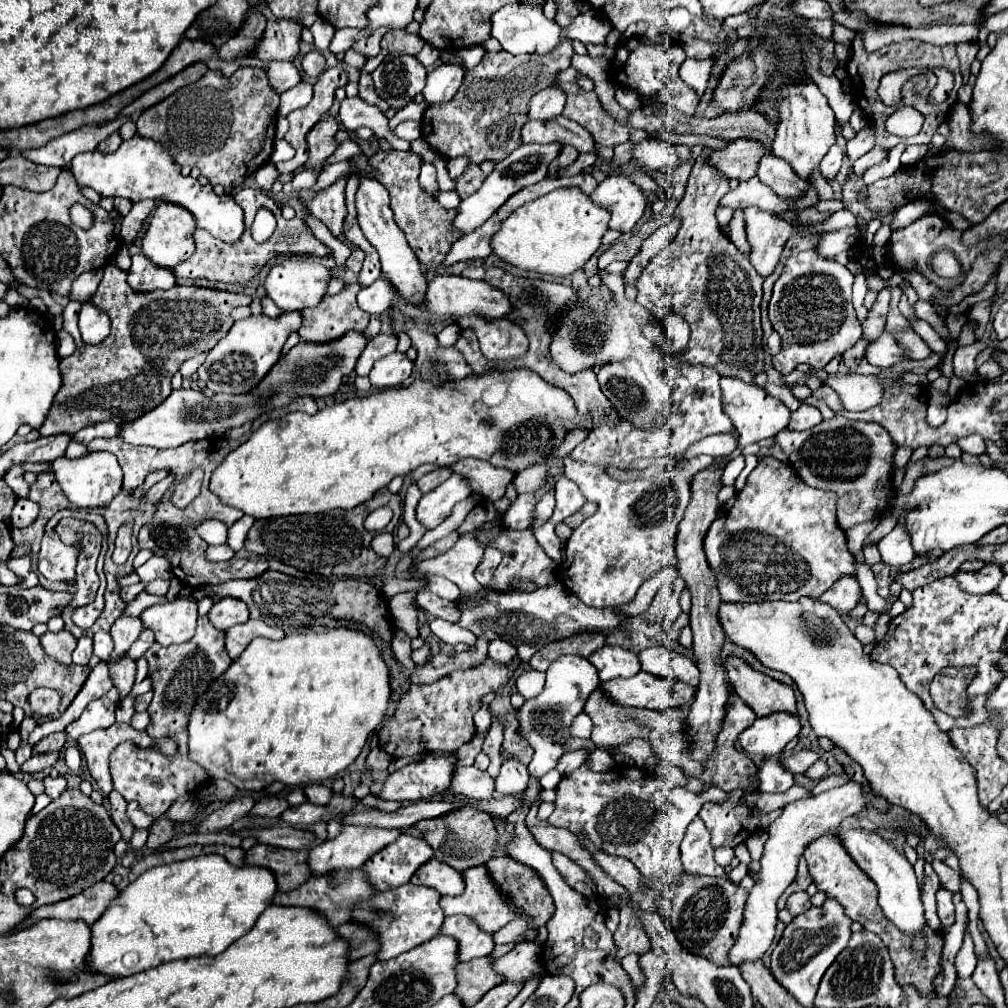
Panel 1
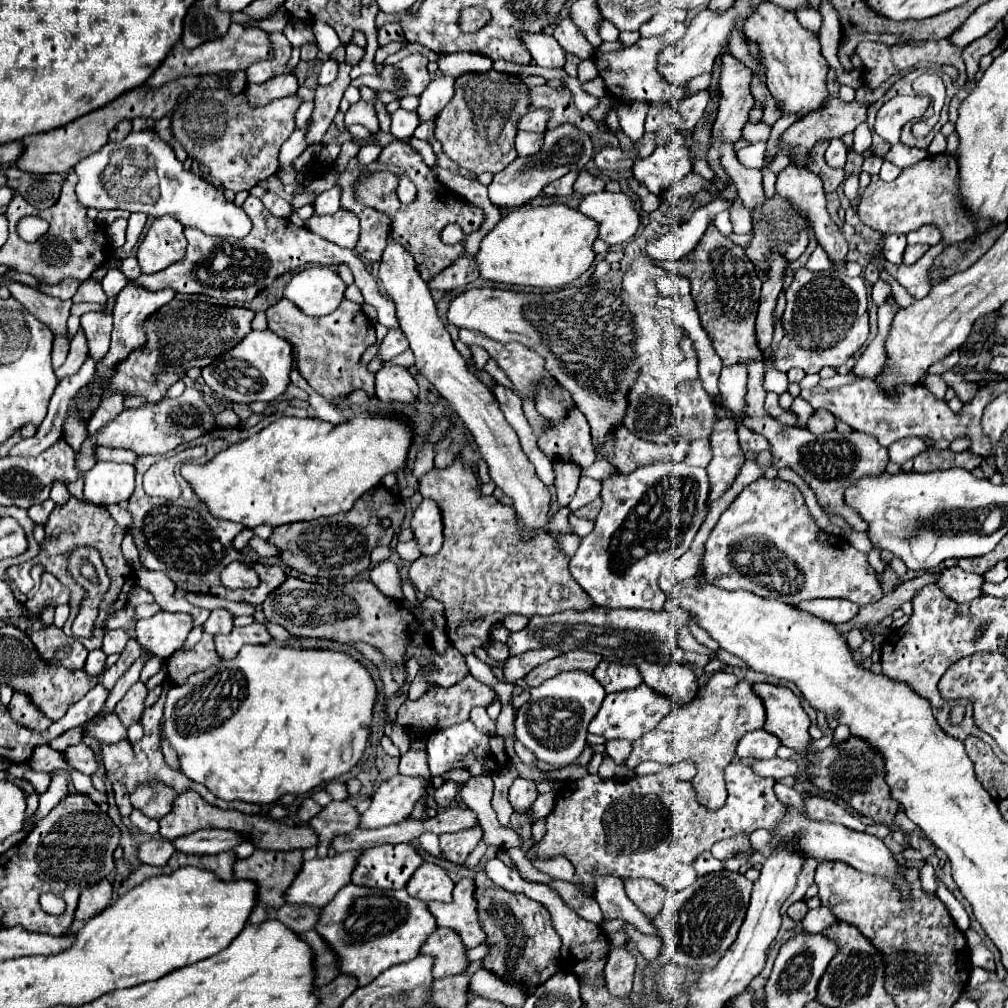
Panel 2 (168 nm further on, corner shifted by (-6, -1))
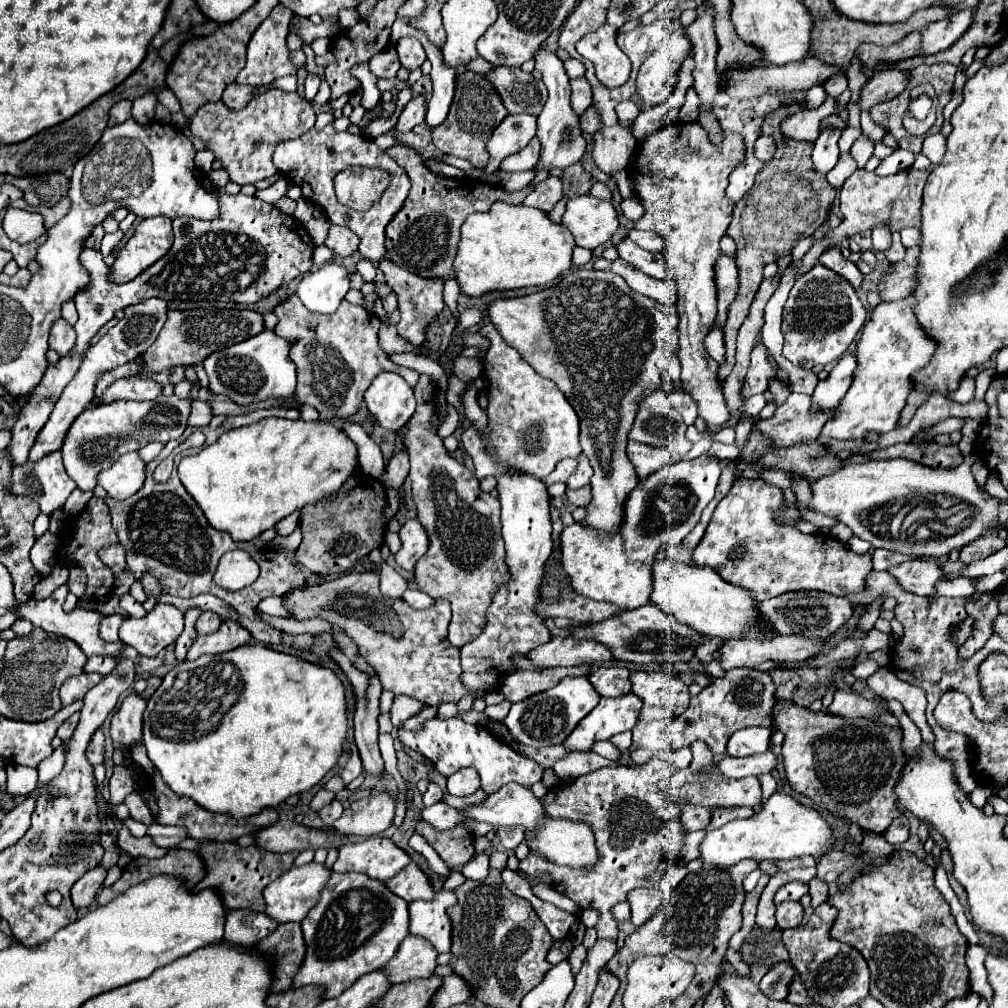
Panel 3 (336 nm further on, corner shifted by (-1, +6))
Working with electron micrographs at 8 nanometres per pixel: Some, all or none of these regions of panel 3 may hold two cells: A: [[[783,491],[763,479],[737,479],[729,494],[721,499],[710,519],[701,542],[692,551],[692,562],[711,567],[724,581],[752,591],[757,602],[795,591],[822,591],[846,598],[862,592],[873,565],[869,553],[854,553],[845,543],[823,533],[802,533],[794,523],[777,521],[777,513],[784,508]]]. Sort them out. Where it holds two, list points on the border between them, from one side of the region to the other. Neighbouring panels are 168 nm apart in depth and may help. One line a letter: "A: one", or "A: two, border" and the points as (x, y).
A: one

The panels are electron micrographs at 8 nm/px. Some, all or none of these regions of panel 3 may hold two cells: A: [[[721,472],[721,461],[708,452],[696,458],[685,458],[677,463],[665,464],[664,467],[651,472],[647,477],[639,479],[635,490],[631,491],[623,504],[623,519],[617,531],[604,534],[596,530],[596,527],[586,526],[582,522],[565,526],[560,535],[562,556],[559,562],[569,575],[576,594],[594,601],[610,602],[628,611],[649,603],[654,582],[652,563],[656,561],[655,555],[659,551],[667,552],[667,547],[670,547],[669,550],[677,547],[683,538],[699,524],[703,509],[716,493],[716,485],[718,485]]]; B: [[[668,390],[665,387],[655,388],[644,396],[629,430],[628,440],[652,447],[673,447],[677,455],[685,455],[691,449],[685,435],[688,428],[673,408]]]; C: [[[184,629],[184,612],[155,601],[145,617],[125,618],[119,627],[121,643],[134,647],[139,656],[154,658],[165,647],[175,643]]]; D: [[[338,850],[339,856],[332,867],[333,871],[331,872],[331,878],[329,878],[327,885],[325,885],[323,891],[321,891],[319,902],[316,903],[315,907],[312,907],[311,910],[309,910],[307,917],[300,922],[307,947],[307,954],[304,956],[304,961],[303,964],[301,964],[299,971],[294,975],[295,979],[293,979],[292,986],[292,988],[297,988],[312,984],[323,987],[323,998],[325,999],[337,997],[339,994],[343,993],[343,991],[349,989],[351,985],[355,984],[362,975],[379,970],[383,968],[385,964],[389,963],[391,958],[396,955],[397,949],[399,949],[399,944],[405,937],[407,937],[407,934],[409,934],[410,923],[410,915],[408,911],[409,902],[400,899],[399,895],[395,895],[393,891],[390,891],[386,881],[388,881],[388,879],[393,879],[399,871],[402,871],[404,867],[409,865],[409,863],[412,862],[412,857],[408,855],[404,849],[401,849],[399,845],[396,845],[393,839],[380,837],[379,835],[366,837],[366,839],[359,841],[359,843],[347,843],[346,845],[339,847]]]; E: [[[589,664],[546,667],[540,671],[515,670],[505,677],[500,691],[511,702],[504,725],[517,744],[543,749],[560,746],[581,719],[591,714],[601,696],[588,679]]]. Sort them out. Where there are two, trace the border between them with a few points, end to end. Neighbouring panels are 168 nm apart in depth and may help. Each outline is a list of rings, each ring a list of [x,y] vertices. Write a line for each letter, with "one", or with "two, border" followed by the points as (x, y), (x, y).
A: one
B: one
C: one
D: two, border (333, 871), (363, 872), (385, 882)
E: two, border (587, 676), (565, 676), (553, 686), (511, 704)

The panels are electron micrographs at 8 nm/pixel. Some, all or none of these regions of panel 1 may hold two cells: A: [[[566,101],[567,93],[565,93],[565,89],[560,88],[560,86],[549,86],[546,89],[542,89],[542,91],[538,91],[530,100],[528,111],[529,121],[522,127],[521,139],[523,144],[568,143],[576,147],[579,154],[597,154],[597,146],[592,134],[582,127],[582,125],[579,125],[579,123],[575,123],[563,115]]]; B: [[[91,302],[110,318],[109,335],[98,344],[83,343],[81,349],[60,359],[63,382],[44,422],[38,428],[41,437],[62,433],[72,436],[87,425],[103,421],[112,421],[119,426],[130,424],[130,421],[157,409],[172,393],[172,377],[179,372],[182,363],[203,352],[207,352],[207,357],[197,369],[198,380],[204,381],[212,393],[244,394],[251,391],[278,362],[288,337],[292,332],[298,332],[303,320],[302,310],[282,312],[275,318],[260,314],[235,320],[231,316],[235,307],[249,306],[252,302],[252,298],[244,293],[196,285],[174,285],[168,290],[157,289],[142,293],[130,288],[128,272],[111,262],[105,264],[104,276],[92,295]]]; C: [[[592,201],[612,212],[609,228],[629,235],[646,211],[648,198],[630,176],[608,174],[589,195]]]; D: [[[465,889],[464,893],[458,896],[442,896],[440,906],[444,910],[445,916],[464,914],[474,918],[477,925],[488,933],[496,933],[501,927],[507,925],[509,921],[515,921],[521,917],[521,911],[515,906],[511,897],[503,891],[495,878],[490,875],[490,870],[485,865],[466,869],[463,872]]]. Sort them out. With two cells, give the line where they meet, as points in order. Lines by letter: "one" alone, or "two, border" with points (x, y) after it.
A: two, border (562, 114), (546, 119), (529, 119)
B: two, border (235, 320), (221, 337), (208, 352)
C: one
D: one

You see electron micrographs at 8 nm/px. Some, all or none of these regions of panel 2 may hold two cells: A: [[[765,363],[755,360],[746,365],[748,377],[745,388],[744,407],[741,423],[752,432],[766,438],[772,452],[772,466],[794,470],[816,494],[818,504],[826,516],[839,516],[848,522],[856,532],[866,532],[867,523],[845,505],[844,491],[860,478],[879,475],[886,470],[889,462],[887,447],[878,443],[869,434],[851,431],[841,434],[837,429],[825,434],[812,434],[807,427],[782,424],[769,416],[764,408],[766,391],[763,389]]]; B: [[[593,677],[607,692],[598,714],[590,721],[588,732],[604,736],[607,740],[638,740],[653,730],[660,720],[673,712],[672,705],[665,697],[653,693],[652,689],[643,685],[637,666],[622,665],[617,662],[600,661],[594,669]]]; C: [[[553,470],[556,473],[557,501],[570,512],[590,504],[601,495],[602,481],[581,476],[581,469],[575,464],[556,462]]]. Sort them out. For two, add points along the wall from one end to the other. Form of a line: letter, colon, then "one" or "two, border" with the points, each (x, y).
A: one
B: two, border (642, 684), (640, 683), (635, 688), (607, 694)
C: two, border (581, 476), (574, 492), (567, 507)

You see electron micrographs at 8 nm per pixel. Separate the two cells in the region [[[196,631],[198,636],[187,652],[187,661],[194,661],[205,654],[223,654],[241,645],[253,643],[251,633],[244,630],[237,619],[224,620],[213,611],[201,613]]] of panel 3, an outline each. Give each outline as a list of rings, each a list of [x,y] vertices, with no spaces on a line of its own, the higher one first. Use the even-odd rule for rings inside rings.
[[[205,611],[201,613],[196,623],[196,631],[198,636],[204,636],[218,631],[221,627],[223,618],[216,615],[213,611]]]
[[[237,619],[222,620],[218,631],[204,636],[197,636],[187,652],[186,660],[194,661],[201,655],[217,655],[232,651],[237,647],[253,643],[253,638],[248,630],[240,626]]]

